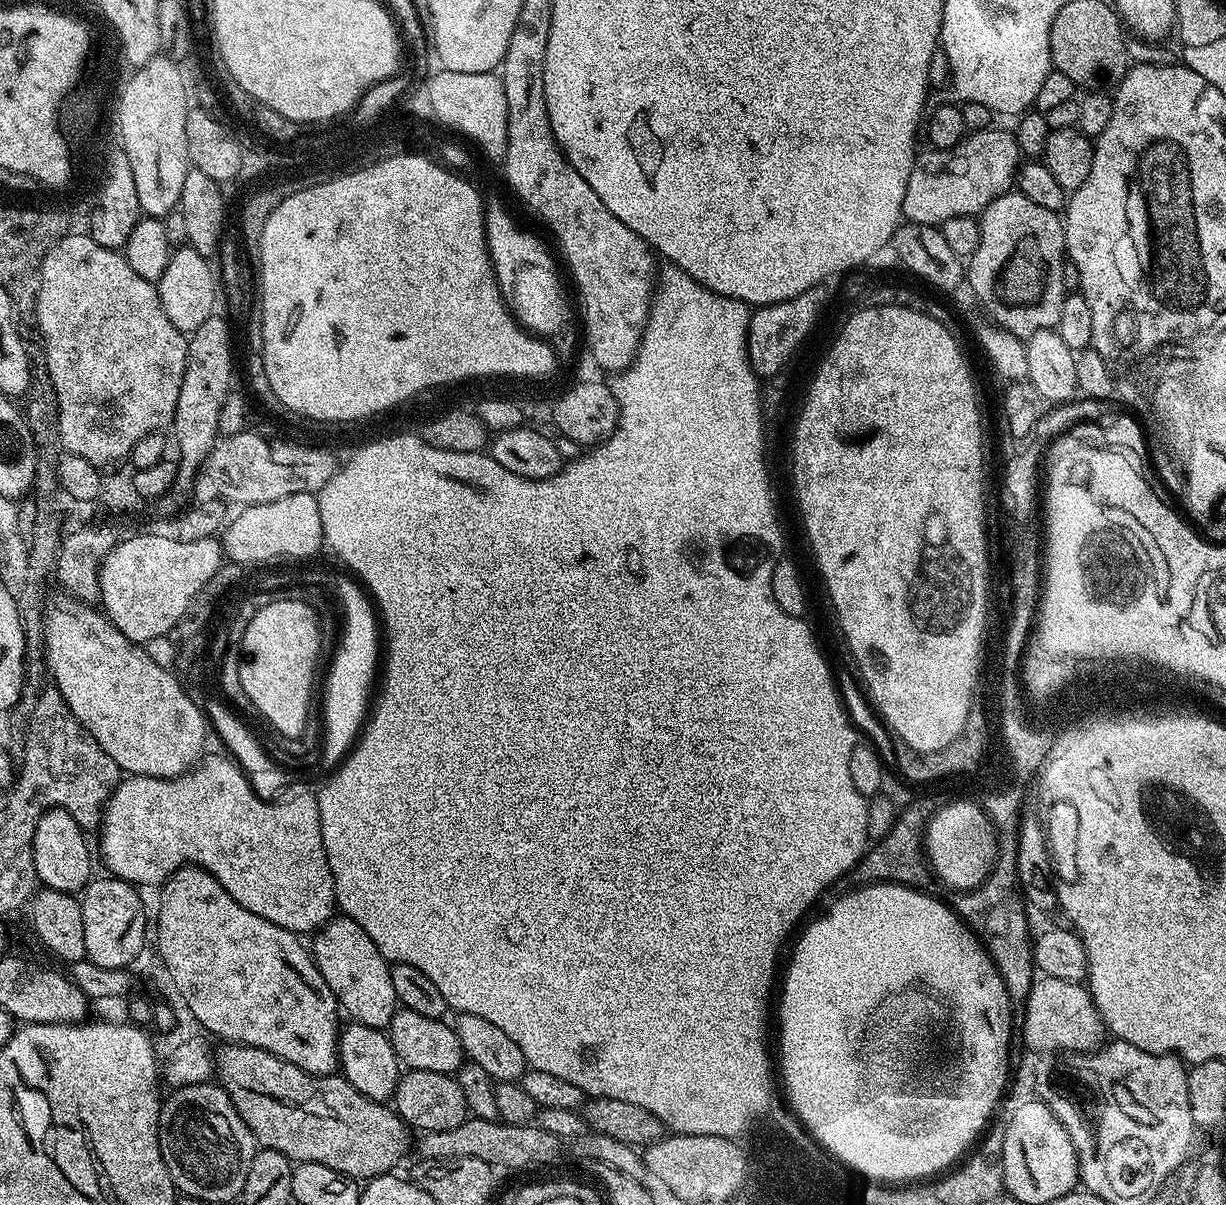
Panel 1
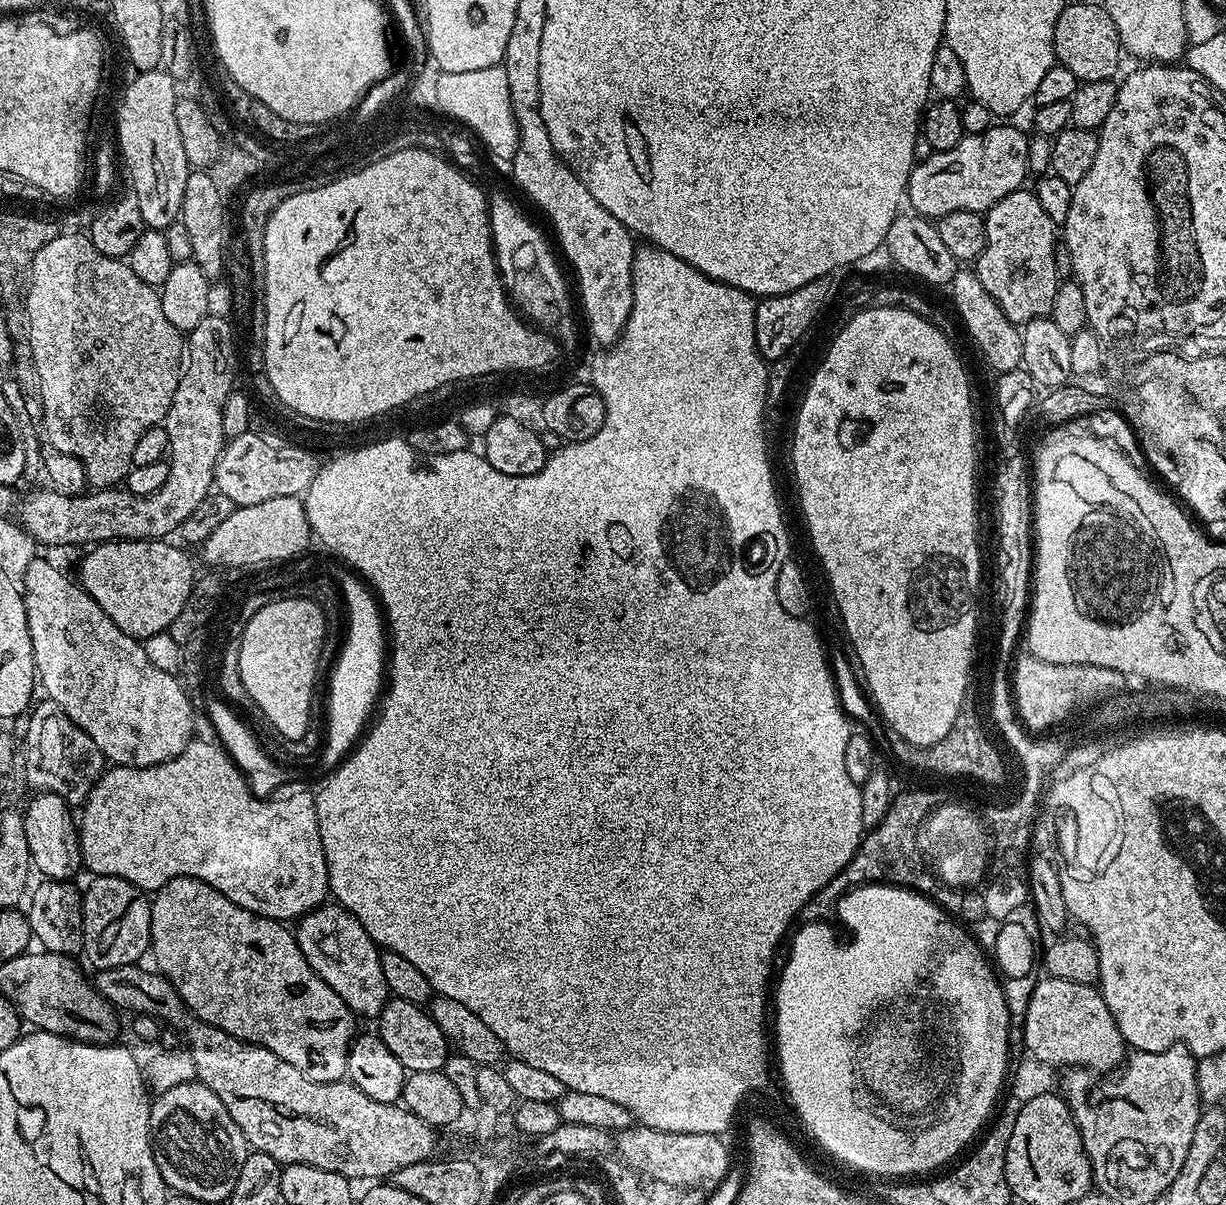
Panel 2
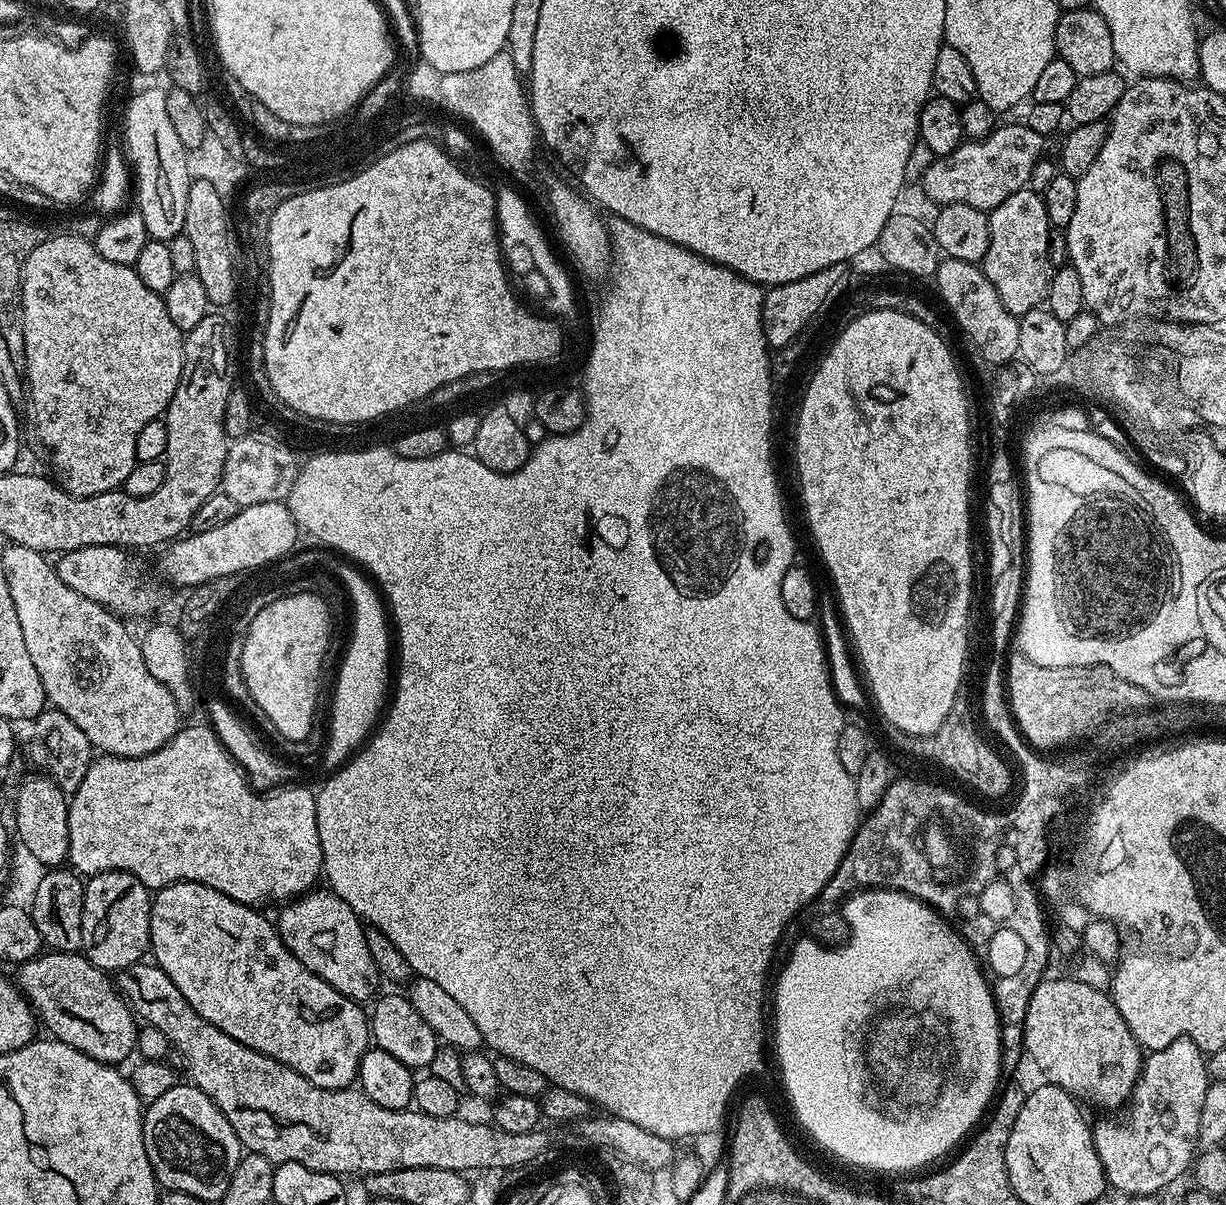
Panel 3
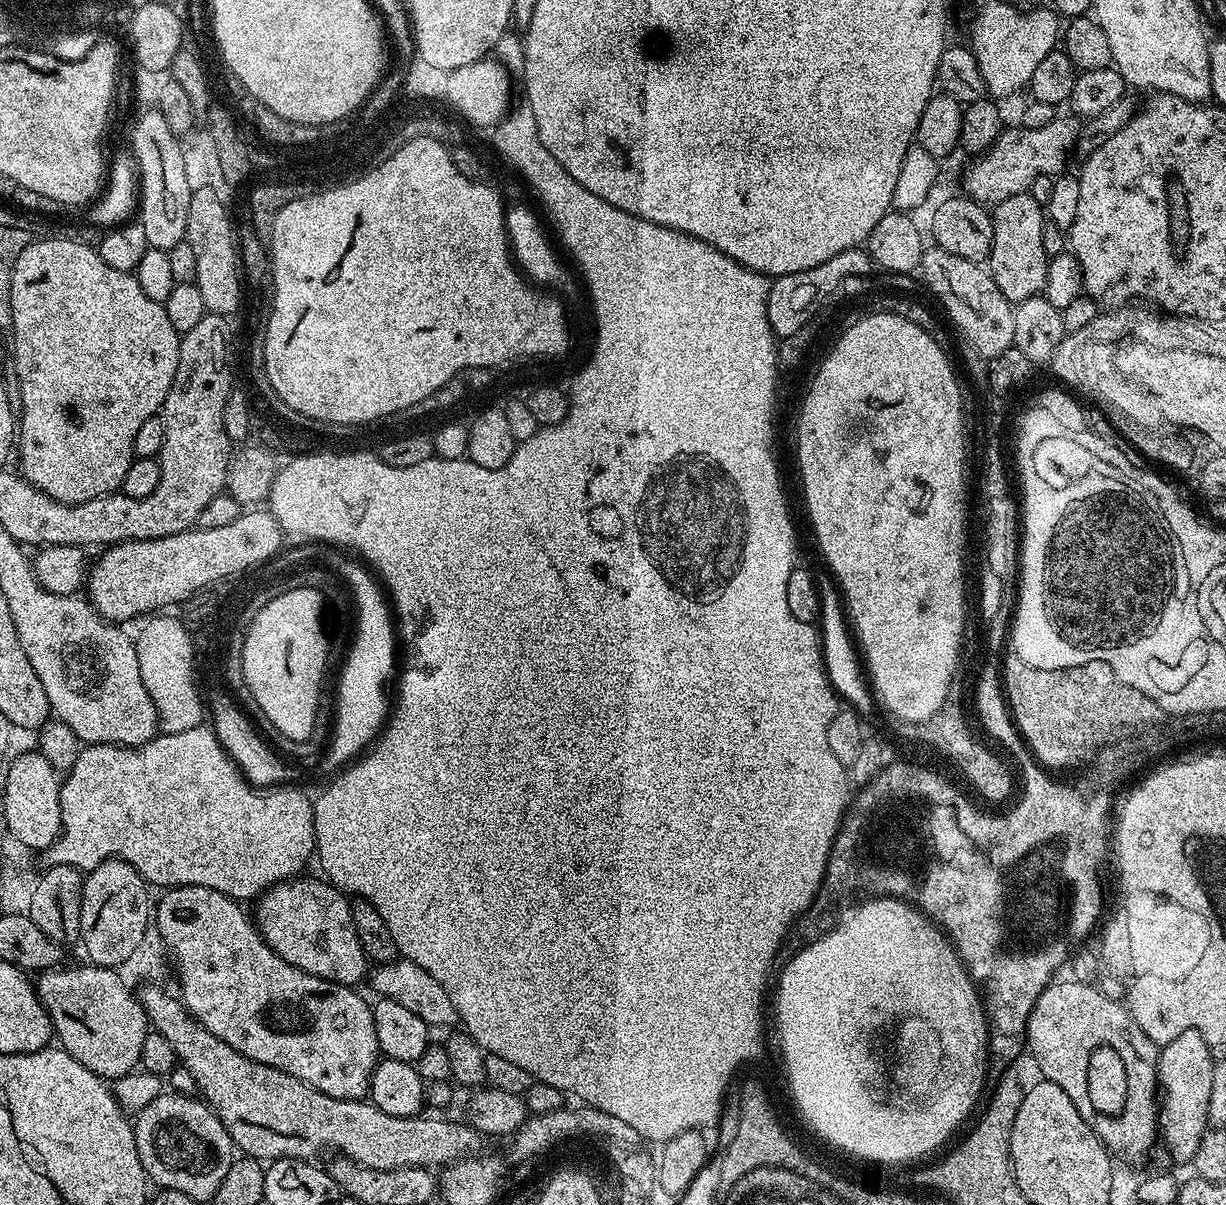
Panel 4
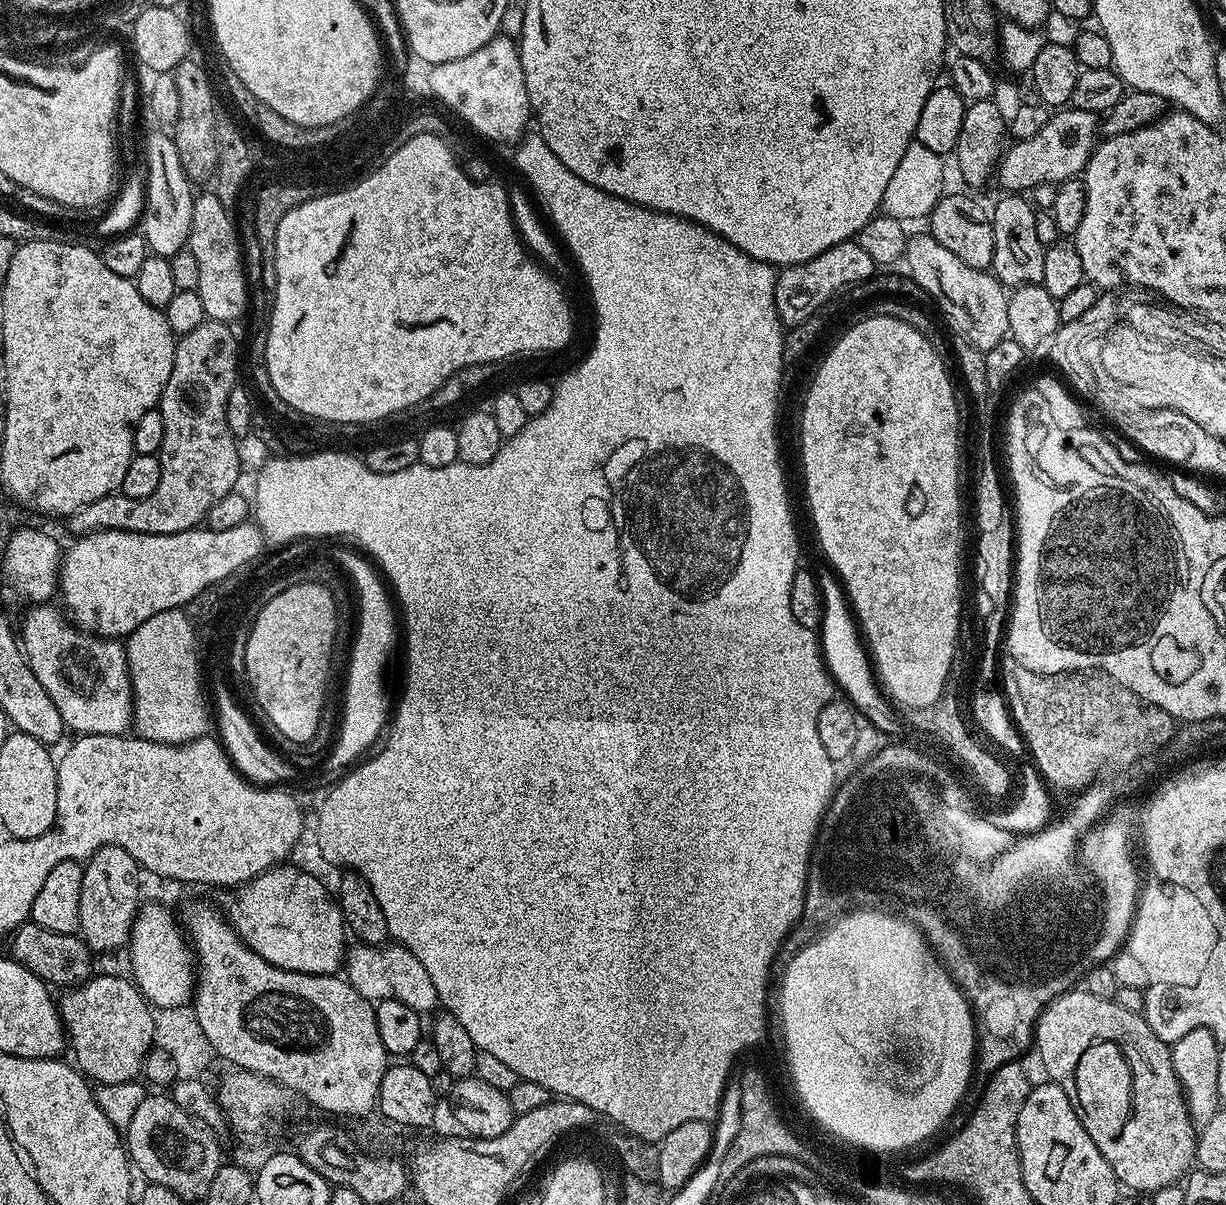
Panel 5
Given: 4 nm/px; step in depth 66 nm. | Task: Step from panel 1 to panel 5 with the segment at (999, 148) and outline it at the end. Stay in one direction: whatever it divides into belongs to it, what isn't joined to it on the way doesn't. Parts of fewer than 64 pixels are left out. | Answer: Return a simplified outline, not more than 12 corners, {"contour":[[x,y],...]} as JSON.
{"contour":[[1065,106],[998,165],[1008,194],[1079,177],[1097,113]]}

